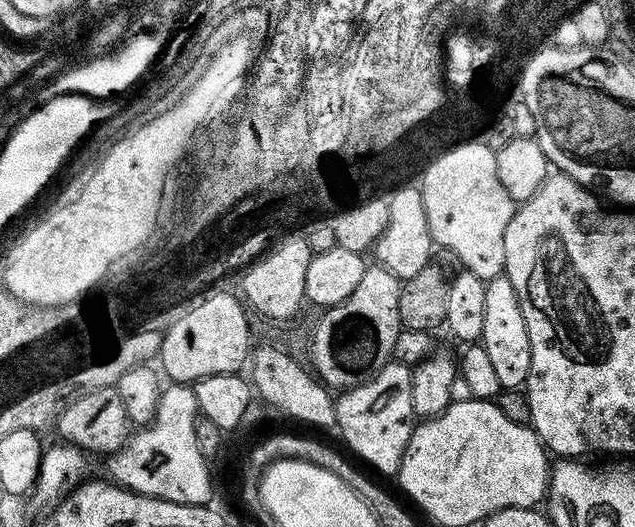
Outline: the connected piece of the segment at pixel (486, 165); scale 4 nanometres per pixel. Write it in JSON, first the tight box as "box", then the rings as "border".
{"box":[422,142,516,281],"border":[[[466,142],[461,150],[441,159],[425,174],[422,200],[428,213],[430,238],[439,248],[447,247],[462,262],[465,270],[487,281],[503,274],[504,229],[516,210],[515,200],[508,197],[500,177],[496,177],[496,154],[482,143]]]}

